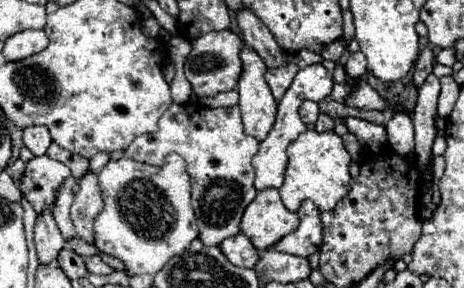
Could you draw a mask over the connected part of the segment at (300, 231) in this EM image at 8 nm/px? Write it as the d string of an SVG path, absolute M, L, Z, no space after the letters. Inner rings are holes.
M306 199L306 201L302 201L302 205L298 209L298 217L300 217L300 225L292 233L282 237L278 243L274 243L272 249L284 251L290 255L298 255L298 257L310 257L322 245L320 211L316 209L316 205L312 201Z

